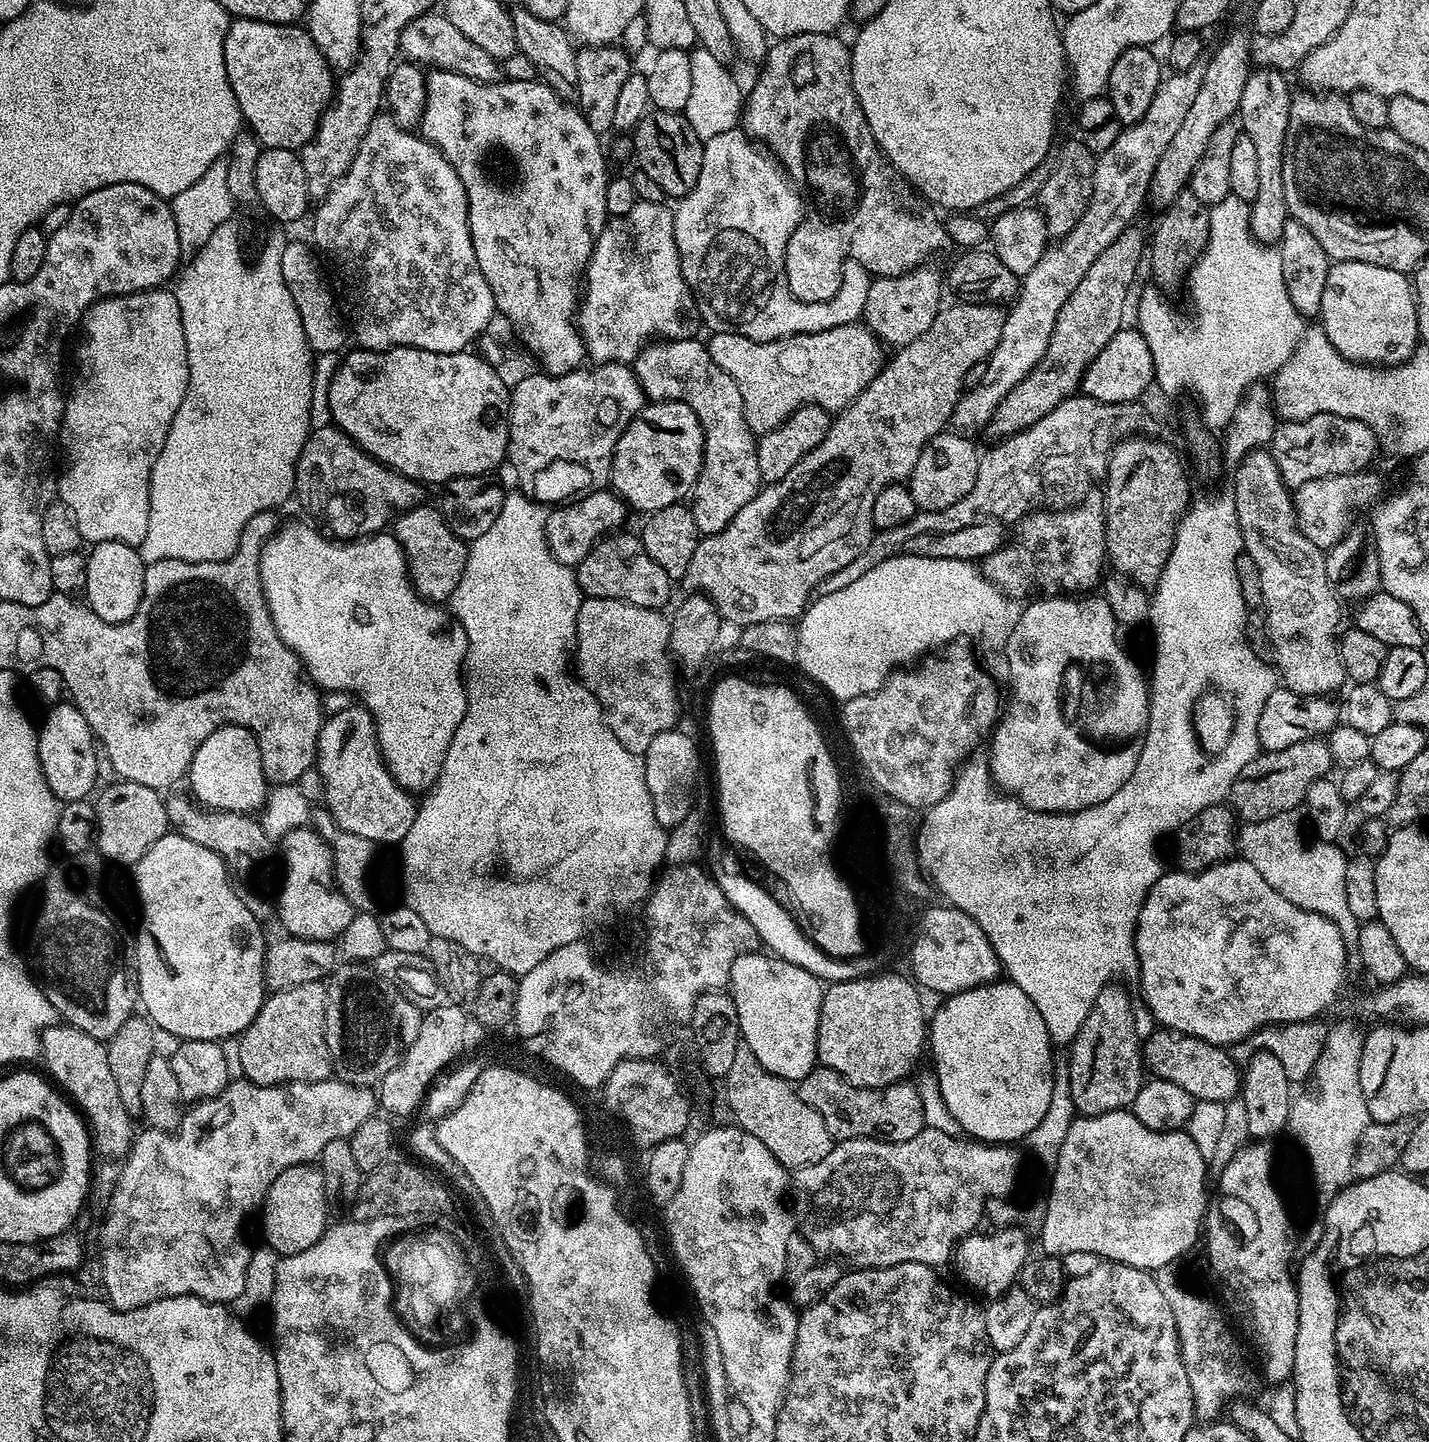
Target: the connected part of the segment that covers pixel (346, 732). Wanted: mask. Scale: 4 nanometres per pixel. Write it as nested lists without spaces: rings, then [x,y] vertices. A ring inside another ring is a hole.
[[[363,706],[355,707],[344,708],[333,716],[331,713],[318,734],[314,768],[320,772],[322,800],[342,830],[368,838],[376,846],[396,846],[414,826],[418,804],[412,801],[413,793],[407,792],[385,766],[376,740],[375,720]]]

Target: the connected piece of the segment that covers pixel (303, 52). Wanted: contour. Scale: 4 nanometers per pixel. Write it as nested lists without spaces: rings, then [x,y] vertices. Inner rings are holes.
[[[233,19],[224,39],[224,57],[230,90],[234,90],[243,123],[252,135],[264,148],[303,148],[316,133],[316,127],[320,125],[320,115],[328,109],[334,95],[333,69],[329,68],[326,58],[312,41],[307,27]]]

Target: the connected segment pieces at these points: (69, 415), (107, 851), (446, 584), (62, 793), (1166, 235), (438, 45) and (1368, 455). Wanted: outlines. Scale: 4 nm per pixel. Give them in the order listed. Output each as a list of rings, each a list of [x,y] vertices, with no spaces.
[[[167,287],[147,288],[144,292],[131,292],[125,296],[107,296],[104,300],[97,300],[84,313],[82,329],[84,341],[80,344],[80,361],[76,364],[76,372],[80,377],[67,393],[64,402],[64,419],[60,426],[59,443],[62,452],[68,455],[68,465],[58,476],[58,500],[70,511],[74,522],[80,531],[81,541],[89,545],[101,544],[107,540],[117,540],[123,544],[138,546],[146,538],[146,526],[150,518],[150,478],[152,467],[166,442],[166,434],[172,425],[174,414],[178,414],[178,406],[182,406],[182,398],[186,398],[188,389],[188,355],[186,354],[186,334],[182,330],[182,310],[178,310],[178,298],[175,291]]]
[[[120,780],[115,782],[100,797],[97,795],[94,800],[96,808],[96,831],[95,847],[98,849],[105,861],[116,864],[128,864],[135,866],[170,830],[165,797],[159,791],[150,786],[142,786],[138,782]]]
[[[421,506],[409,512],[401,512],[395,517],[394,535],[402,546],[408,563],[408,576],[423,600],[433,602],[451,601],[458,582],[462,582],[462,570],[466,570],[468,544],[455,536],[443,518],[439,507]]]
[[[71,702],[53,704],[45,712],[48,713],[45,714],[44,721],[39,721],[38,724],[38,758],[42,774],[50,790],[54,790],[54,794],[61,802],[87,800],[93,795],[92,787],[96,784],[96,752],[98,756],[98,741],[92,734],[92,728]]]
[[[1187,190],[1180,192],[1170,206],[1163,209],[1156,233],[1150,236],[1150,260],[1152,256],[1152,276],[1161,289],[1181,287],[1182,281],[1192,271],[1196,259],[1204,253],[1210,238],[1209,205],[1198,202],[1194,194]]]
[[[427,12],[403,28],[399,38],[399,53],[409,62],[426,68],[462,74],[463,77],[484,84],[499,83],[502,78],[501,63],[463,35],[445,16],[445,13]]]
[[[1314,414],[1305,420],[1285,420],[1277,423],[1270,451],[1278,466],[1278,474],[1282,476],[1282,482],[1294,490],[1302,486],[1302,482],[1314,482],[1314,478],[1365,471],[1371,465],[1368,463],[1376,456],[1376,440],[1378,444],[1377,433],[1360,420],[1342,418],[1338,414]]]

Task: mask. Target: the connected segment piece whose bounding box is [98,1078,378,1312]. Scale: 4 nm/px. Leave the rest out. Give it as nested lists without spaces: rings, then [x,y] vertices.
[[[247,1078],[231,1081],[219,1096],[210,1100],[193,1103],[181,1118],[181,1124],[172,1132],[159,1132],[149,1127],[132,1141],[132,1148],[123,1161],[117,1188],[110,1200],[107,1212],[102,1216],[104,1225],[100,1228],[100,1253],[98,1259],[102,1266],[102,1292],[107,1303],[118,1312],[129,1312],[135,1308],[145,1308],[148,1304],[158,1302],[162,1298],[175,1296],[197,1296],[203,1300],[210,1300],[213,1304],[227,1305],[228,1300],[240,1300],[246,1286],[246,1266],[252,1257],[250,1244],[244,1241],[244,1223],[252,1211],[259,1209],[264,1203],[270,1186],[274,1186],[274,1178],[292,1166],[310,1164],[319,1161],[326,1142],[347,1140],[378,1112],[378,1096],[371,1087],[363,1084],[348,1084],[339,1078],[319,1080],[313,1084],[286,1084],[283,1086],[265,1086],[253,1084]]]

